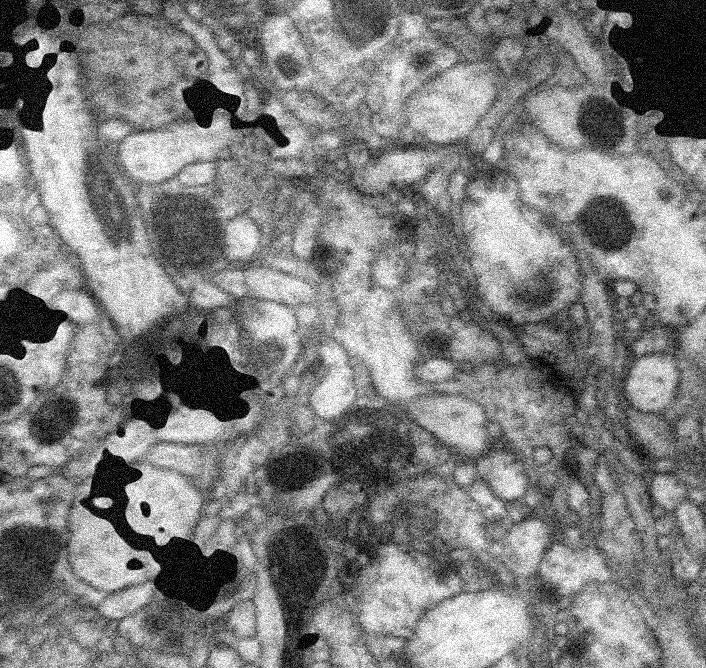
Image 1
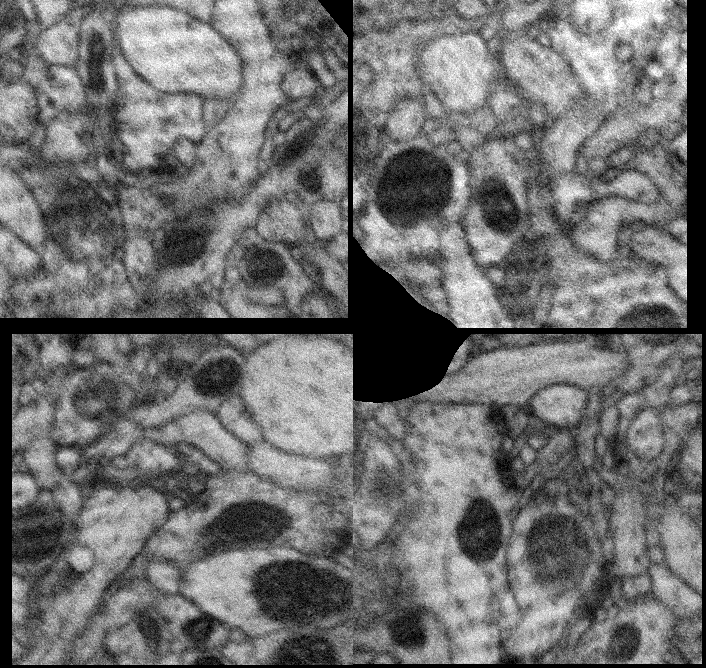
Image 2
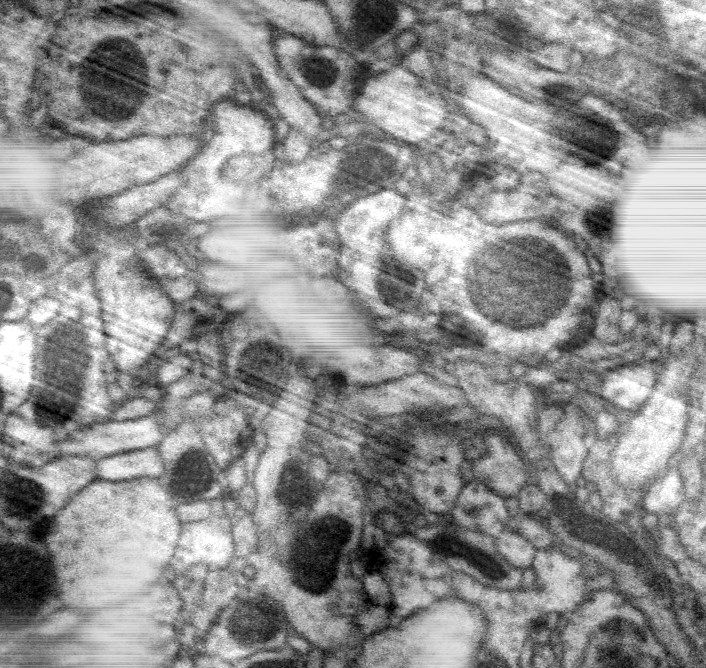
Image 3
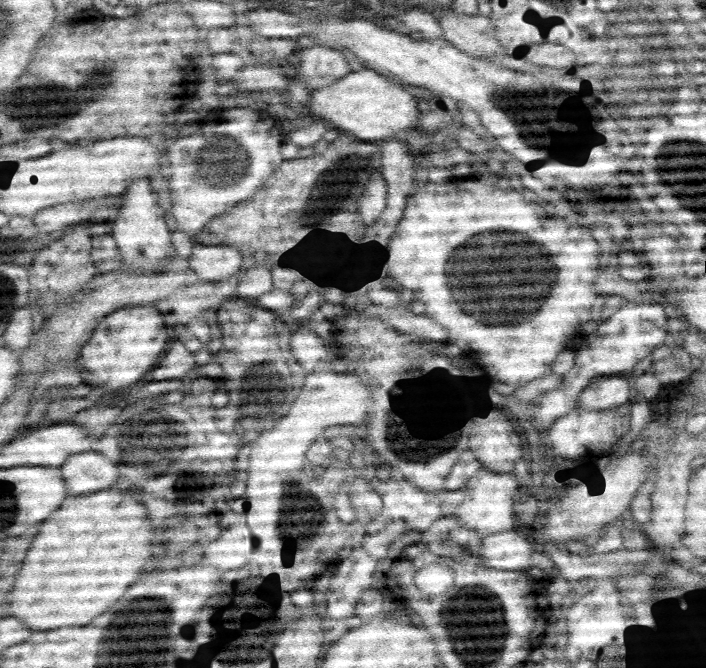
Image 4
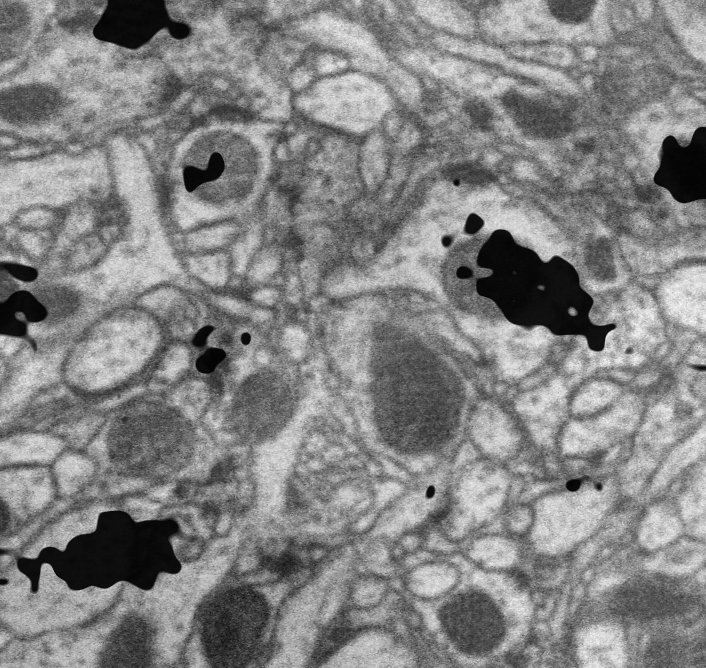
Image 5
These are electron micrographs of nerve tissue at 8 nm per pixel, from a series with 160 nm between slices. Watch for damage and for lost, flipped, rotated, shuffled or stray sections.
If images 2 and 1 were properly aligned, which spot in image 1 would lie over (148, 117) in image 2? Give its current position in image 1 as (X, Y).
(413, 575)

